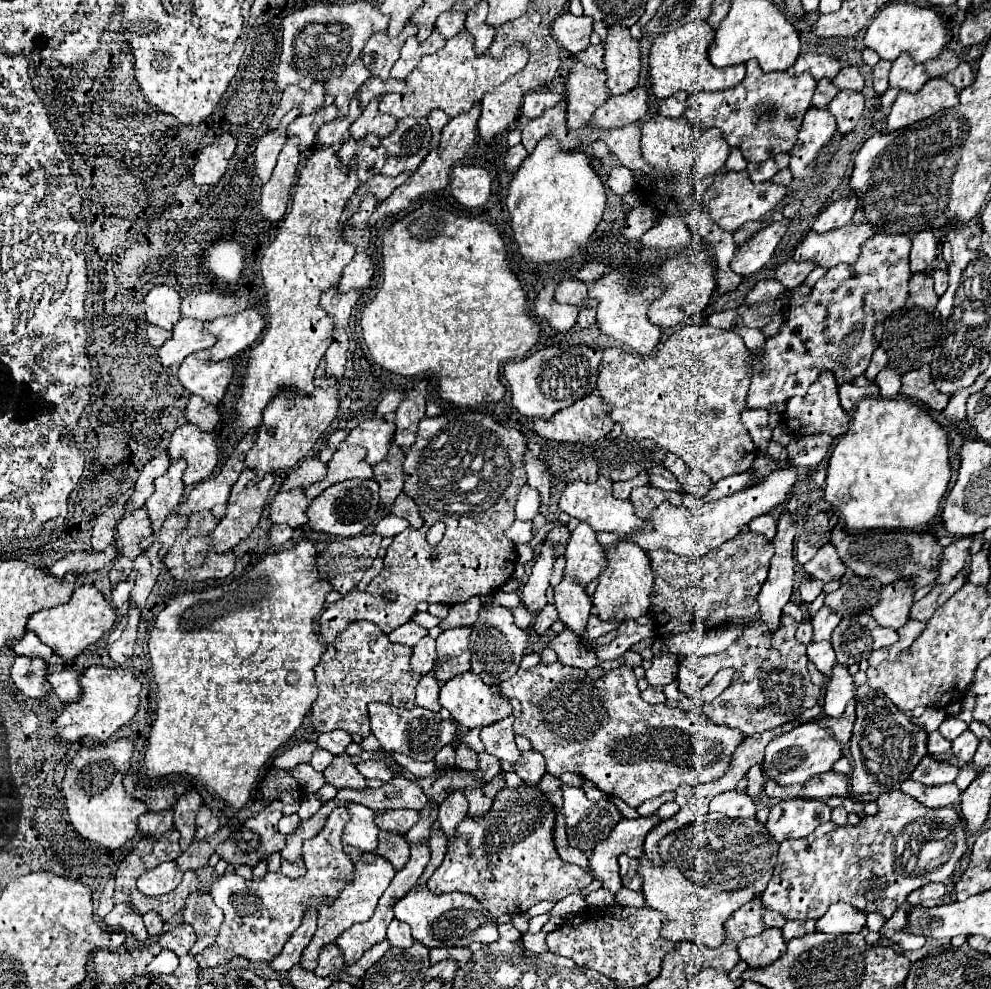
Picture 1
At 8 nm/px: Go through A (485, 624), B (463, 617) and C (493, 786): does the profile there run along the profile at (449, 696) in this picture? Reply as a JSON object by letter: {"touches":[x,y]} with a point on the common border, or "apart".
{"A":{"touches":[482,679]},"B":"apart","C":"apart"}

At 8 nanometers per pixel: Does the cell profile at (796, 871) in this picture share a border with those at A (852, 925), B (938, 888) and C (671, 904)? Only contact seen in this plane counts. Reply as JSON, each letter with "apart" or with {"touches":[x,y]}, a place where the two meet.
{"A":{"touches":[844,902]},"B":{"touches":[923,885]},"C":{"touches":[773,870]}}

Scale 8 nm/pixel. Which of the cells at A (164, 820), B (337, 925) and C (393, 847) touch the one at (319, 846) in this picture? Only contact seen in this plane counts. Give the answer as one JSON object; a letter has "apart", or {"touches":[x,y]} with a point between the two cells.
{"A":"apart","B":{"touches":[341,890]},"C":"apart"}

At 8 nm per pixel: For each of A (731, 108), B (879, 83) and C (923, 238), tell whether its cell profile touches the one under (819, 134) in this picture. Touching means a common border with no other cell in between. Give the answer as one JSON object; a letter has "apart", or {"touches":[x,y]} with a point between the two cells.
{"A":{"touches":[799,129]},"B":"apart","C":"apart"}

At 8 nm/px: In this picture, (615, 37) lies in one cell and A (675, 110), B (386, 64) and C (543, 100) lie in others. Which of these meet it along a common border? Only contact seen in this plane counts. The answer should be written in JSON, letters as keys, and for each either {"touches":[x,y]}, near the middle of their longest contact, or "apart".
{"A":"apart","B":"apart","C":"apart"}

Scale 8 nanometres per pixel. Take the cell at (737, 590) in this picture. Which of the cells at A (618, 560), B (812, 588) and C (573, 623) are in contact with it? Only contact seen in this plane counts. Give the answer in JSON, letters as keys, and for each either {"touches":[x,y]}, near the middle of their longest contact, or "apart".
{"A":{"touches":[653,582]},"B":"apart","C":"apart"}

